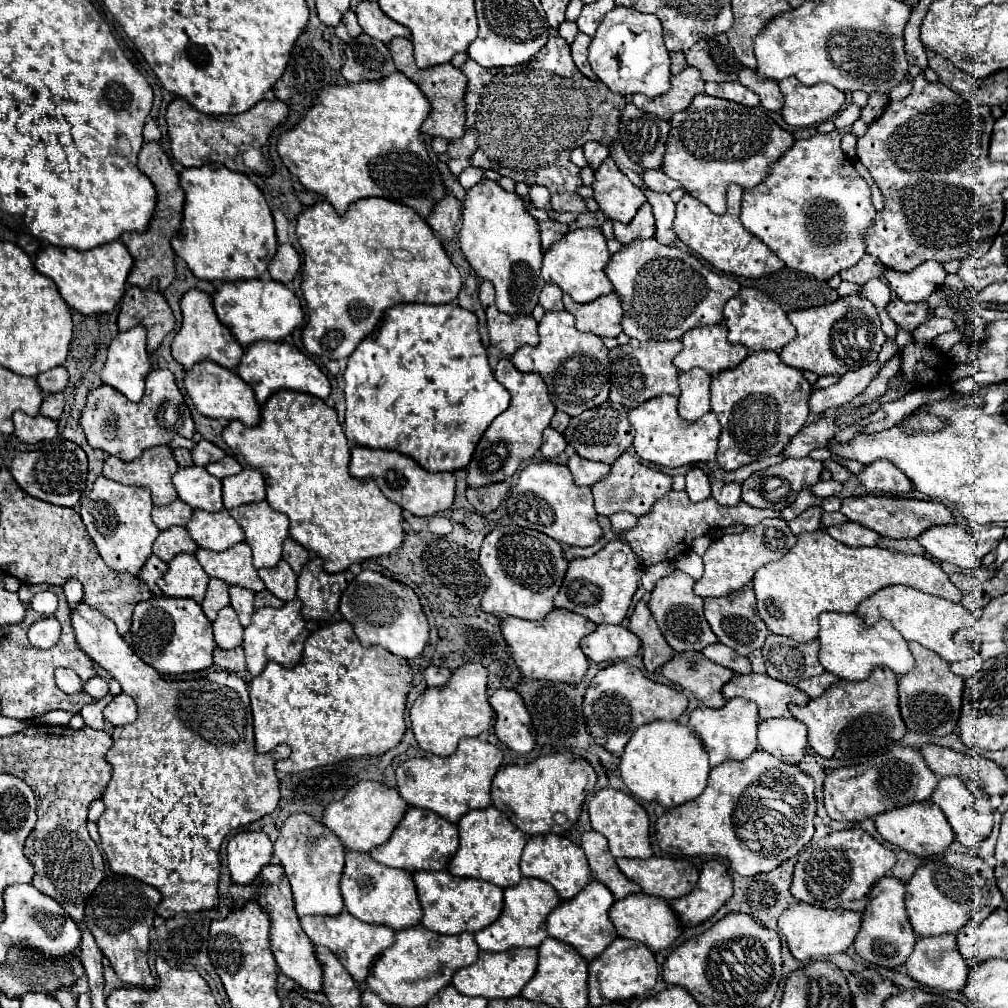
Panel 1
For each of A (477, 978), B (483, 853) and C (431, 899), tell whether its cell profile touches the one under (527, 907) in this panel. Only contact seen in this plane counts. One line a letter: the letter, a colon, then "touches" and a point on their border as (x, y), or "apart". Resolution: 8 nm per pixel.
A: touches (509, 949)
B: touches (515, 884)
C: touches (499, 914)

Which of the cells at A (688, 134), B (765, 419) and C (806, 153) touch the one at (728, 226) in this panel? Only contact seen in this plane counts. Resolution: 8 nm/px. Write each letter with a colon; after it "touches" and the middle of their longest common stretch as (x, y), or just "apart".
A: touches (726, 199)
B: apart
C: touches (755, 235)

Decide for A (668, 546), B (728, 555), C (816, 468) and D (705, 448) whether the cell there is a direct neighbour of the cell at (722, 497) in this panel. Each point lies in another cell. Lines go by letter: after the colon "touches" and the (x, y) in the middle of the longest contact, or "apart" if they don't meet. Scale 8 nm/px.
A: touches (724, 505)
B: apart
C: touches (741, 492)
D: apart

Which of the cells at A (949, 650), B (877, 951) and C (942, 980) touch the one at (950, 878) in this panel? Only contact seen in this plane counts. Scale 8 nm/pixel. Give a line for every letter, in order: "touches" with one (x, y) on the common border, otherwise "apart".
A: apart
B: touches (906, 911)
C: touches (936, 935)

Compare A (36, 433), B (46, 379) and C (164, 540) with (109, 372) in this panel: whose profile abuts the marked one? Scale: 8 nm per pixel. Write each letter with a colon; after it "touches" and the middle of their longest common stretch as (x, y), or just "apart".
A: apart
B: apart
C: apart

